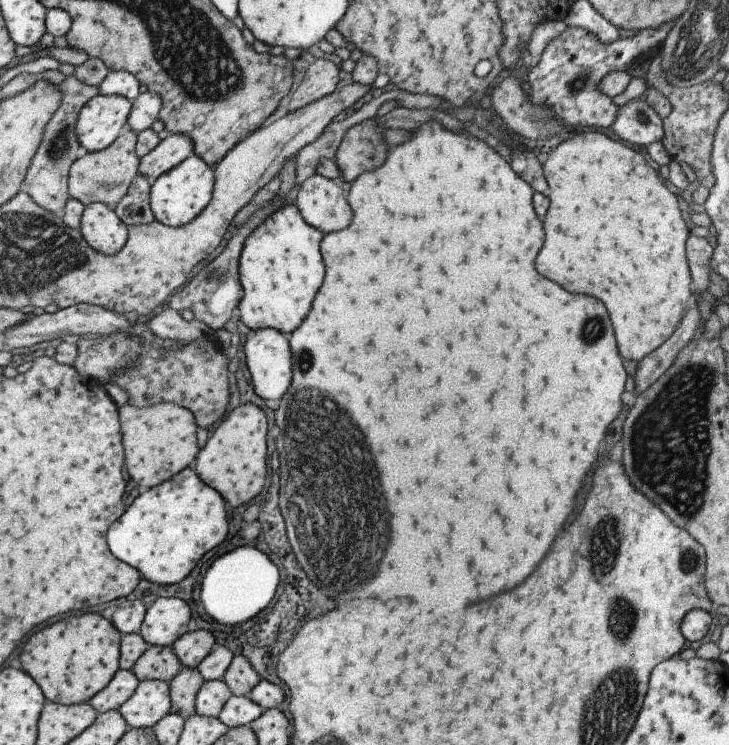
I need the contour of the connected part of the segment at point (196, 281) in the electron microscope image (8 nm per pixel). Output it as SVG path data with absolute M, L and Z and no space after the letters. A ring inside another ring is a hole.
M275 207L261 208L252 214L246 221L245 225L237 229L235 236L232 236L228 241L224 250L204 268L201 268L194 278L185 283L176 293L171 295L167 303L169 308L176 310L191 310L195 321L204 322L208 327L218 330L223 327L223 324L231 318L235 306L238 305L242 297L241 285L238 281L238 260L241 252L241 247L247 235L265 218L269 217Z

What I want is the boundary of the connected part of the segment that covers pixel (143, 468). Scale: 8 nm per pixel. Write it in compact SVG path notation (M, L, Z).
M159 403L137 408L125 405L118 408L124 464L137 485L151 488L170 479L185 467L191 467L199 448L195 437L194 416L173 403Z

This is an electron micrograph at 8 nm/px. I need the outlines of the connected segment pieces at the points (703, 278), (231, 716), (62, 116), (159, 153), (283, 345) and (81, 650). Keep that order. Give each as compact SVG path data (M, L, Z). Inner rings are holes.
M691 234L687 238L687 262L689 262L689 272L691 280L695 284L695 292L707 291L709 256L711 256L711 246L705 238Z
M231 695L223 704L217 718L219 722L230 729L231 727L249 725L263 711L246 695Z
M74 74L67 76L67 79L58 86L62 94L57 110L52 114L49 122L45 125L39 146L27 167L23 190L31 197L31 200L41 208L49 212L61 214L65 201L68 199L68 168L77 158L77 142L74 133L74 124L79 109L92 97L98 94L97 87L87 86L74 77Z
M170 135L160 140L145 156L138 159L137 172L149 182L160 174L177 166L184 158L193 154L191 137Z
M272 328L255 329L247 334L243 350L255 394L262 399L279 400L283 392L289 388L292 373L287 335Z
M99 614L63 618L27 638L19 654L21 669L35 681L47 701L60 705L86 703L118 669L121 637L122 634Z

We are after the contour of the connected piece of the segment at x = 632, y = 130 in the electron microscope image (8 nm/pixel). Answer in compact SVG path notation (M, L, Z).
M636 98L617 106L617 116L610 129L629 144L661 142L664 136L660 116L645 102Z

